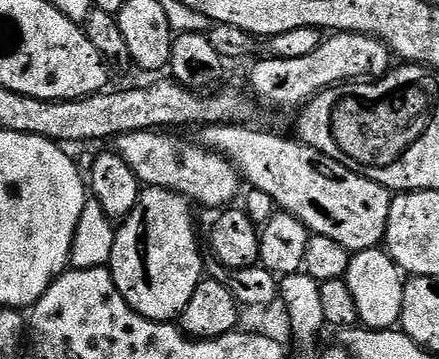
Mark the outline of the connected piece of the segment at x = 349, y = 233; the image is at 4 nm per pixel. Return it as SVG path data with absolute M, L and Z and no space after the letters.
M204 126L202 142L226 155L252 188L267 193L278 210L297 216L312 235L329 237L352 253L370 251L384 242L393 198L386 187L345 169L345 165L333 161L333 157L304 147L294 138L282 139L279 135L250 131L243 126Z

